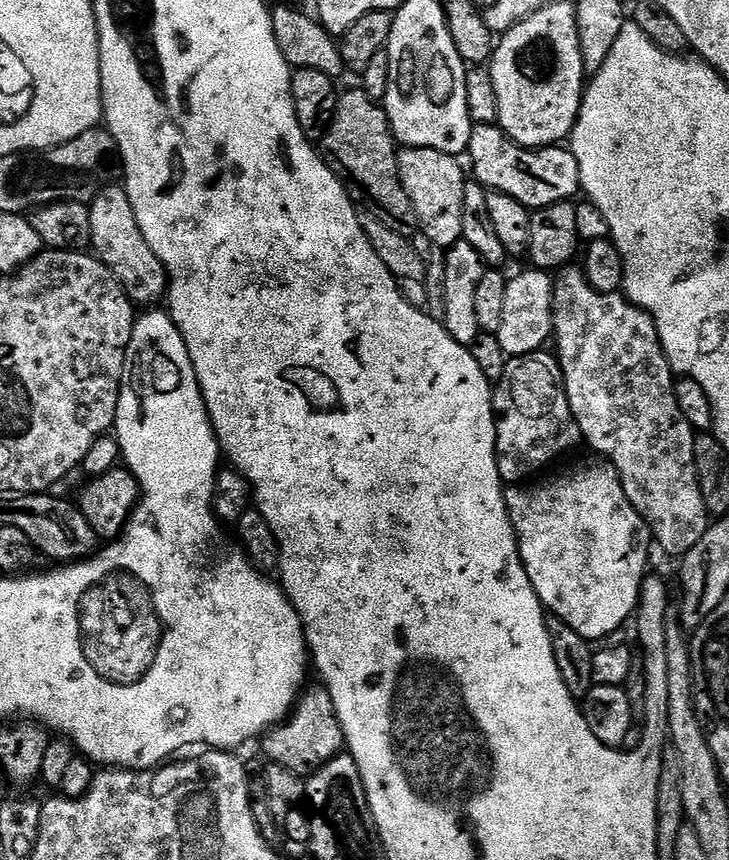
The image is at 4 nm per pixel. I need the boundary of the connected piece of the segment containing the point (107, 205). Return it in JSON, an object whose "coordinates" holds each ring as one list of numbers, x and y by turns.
{"coordinates":[[109,186,103,188,96,197,92,199,90,205,90,234,92,235,92,248,107,268,118,278,118,282,124,288,124,292,132,300,133,305,148,304,144,306,156,306,156,304,165,299,168,290,168,274,164,271,164,264,150,250,150,242,142,234,138,226,138,218,134,218,134,206,130,206,128,191,123,186]]}

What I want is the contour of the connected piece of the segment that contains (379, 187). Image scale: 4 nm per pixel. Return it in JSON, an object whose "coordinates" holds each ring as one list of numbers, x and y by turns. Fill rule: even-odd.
{"coordinates":[[363,87,341,91,330,123,322,133,318,148,329,170,341,180,352,203,368,212,394,234,413,237,420,232,418,214,406,198,402,178,398,174,398,141,392,134,388,112,371,100]]}

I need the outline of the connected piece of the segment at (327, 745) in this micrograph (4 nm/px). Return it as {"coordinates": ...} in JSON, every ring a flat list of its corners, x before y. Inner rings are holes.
{"coordinates":[[317,686,305,687,301,691,287,720,269,728,262,737,265,761,282,766,294,775,307,778,317,772,326,762,345,751,344,731,336,717,334,702,327,688]]}

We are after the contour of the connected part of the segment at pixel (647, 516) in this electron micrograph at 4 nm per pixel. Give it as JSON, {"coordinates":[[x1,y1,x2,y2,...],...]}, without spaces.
{"coordinates":[[565,266,555,273,552,285,552,331,554,333,554,345,556,344,554,355,560,362,560,373,564,375,564,393,570,402,572,419,580,428,581,437,586,441,586,444,588,440,589,446,594,451,601,452,604,455,601,457,616,469,624,487,626,498,640,511,641,518,650,525,650,532,655,543,657,540,668,552,683,554,690,551,708,533,710,527,710,513,702,498,702,490,696,477,694,446,696,445,697,433,689,420,682,414,682,410,678,410,674,391,674,369,669,364,668,357,664,354,664,348,656,333,656,324,651,316,643,308,636,307,627,296,620,292,598,292,591,288,579,267]]}

